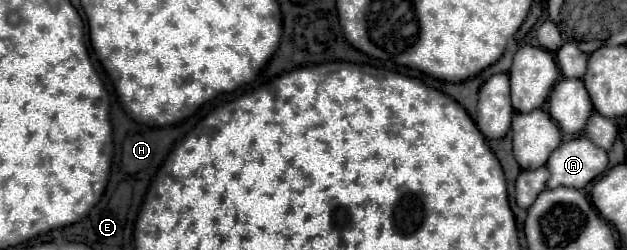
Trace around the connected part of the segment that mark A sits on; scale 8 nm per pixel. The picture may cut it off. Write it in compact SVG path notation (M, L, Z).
M579 136L553 150L547 168L551 172L547 188L583 188L607 168L607 152Z

